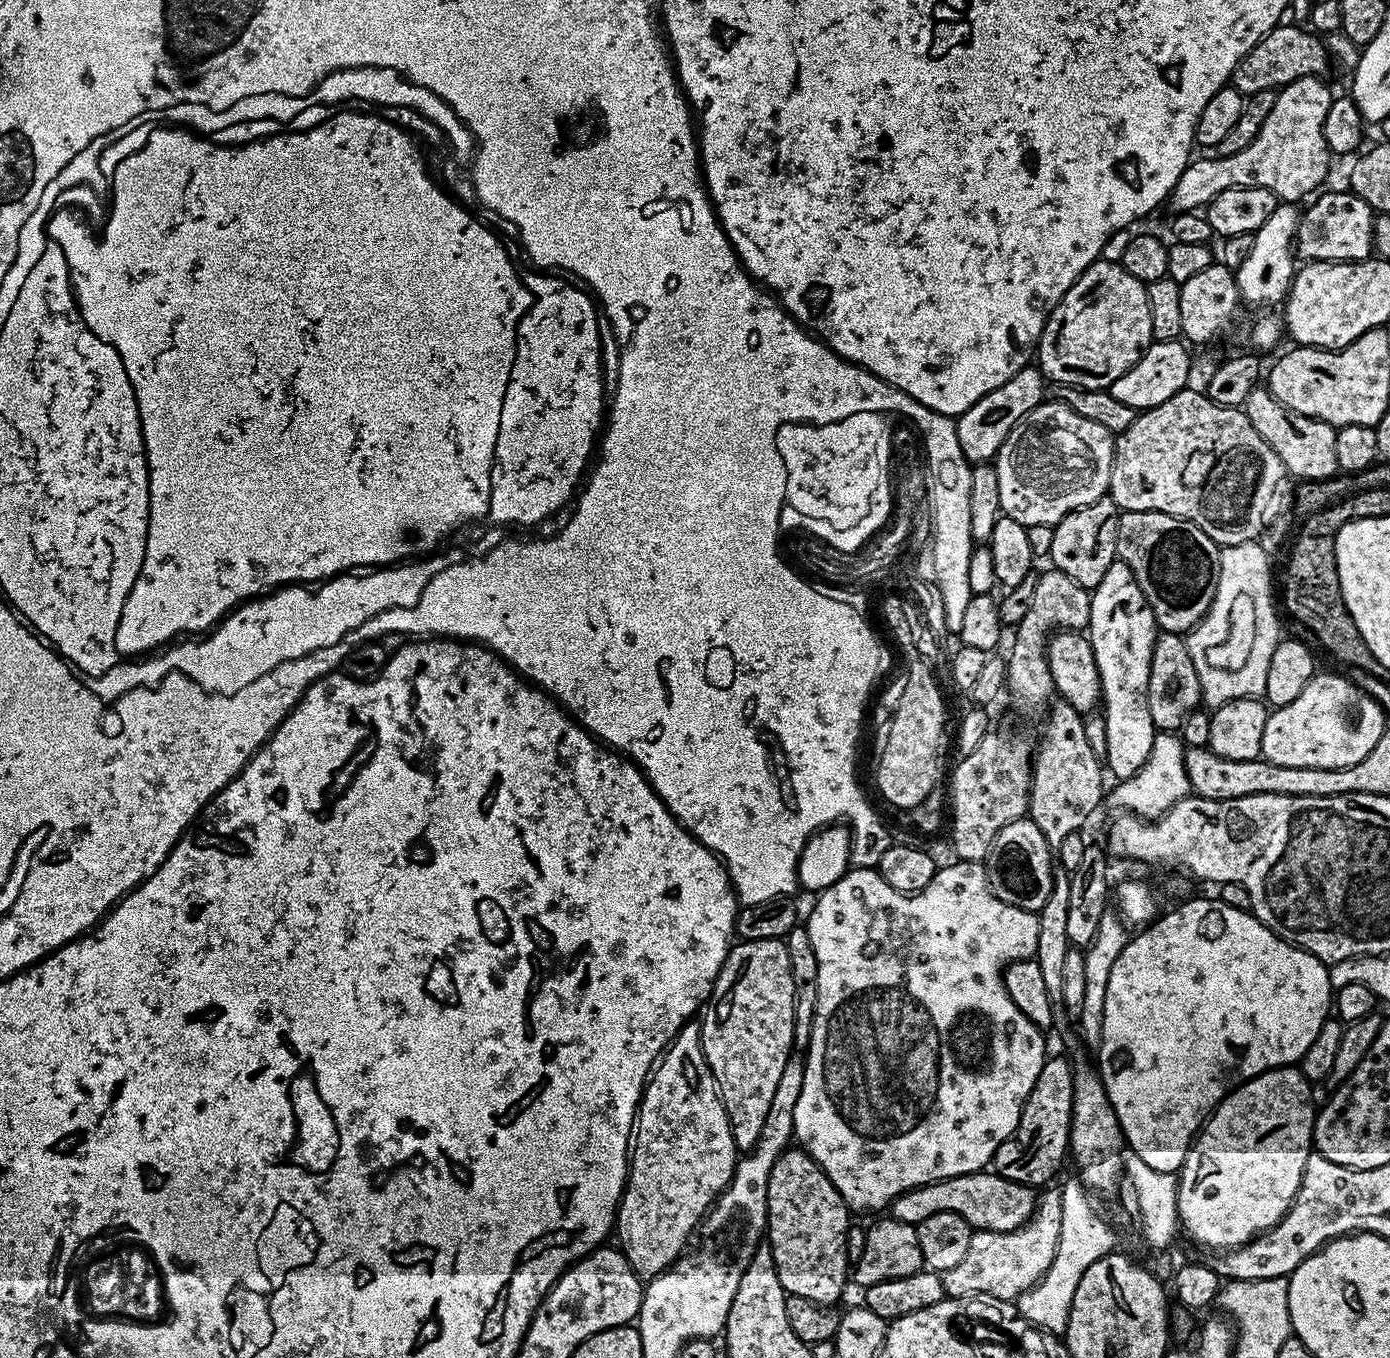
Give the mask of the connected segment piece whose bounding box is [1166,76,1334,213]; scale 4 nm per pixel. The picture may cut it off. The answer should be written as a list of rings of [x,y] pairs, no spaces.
[[[1307,76],[1283,85],[1277,91],[1274,110],[1270,110],[1266,122],[1262,122],[1262,130],[1258,130],[1258,138],[1254,138],[1246,150],[1238,150],[1238,154],[1208,154],[1205,160],[1193,159],[1172,187],[1167,207],[1172,207],[1173,213],[1194,212],[1203,209],[1214,197],[1222,194],[1222,190],[1231,188],[1265,188],[1280,202],[1300,202],[1303,196],[1311,197],[1327,178],[1330,161],[1324,123],[1334,92],[1324,82]]]

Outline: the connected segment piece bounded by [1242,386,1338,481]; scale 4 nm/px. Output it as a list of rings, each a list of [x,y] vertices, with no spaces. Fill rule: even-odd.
[[[1257,386],[1246,398],[1242,406],[1244,413],[1250,418],[1250,426],[1262,434],[1262,442],[1282,458],[1285,473],[1289,477],[1296,476],[1302,480],[1328,480],[1338,472],[1338,450],[1334,446],[1336,429],[1318,418],[1310,418],[1306,414],[1298,414],[1298,410],[1290,410],[1290,406],[1282,406],[1273,398],[1267,387]]]

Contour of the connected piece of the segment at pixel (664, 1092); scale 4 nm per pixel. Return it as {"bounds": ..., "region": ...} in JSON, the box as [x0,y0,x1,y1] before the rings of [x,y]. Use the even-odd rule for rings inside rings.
{"bounds":[614,1023,738,1278],"region":[[[699,1023],[684,1024],[672,1043],[672,1052],[668,1052],[664,1068],[660,1068],[656,1080],[652,1080],[648,1100],[644,1100],[644,1112],[640,1112],[640,1144],[636,1144],[636,1157],[630,1161],[628,1183],[620,1196],[614,1225],[614,1236],[620,1239],[620,1251],[641,1278],[657,1276],[680,1259],[704,1213],[716,1203],[716,1197],[731,1182],[738,1159],[738,1149],[730,1134],[730,1122],[720,1100],[720,1090],[700,1045]]]}

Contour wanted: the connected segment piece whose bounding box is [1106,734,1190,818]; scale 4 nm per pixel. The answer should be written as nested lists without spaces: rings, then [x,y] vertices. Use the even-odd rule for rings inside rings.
[[[1158,734],[1146,762],[1130,778],[1119,781],[1116,789],[1109,791],[1106,800],[1125,813],[1141,818],[1159,818],[1172,809],[1179,800],[1189,795],[1188,775],[1184,765],[1186,745],[1179,735]]]

